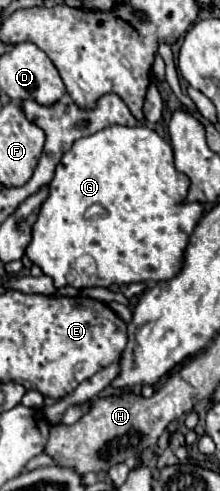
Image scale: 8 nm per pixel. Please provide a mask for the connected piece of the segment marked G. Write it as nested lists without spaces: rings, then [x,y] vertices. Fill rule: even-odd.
[[[114,125],[78,139],[72,149],[64,153],[48,187],[50,195],[34,223],[32,243],[28,245],[26,255],[54,279],[56,289],[64,285],[86,289],[108,287],[112,283],[126,285],[172,279],[182,269],[188,237],[204,213],[202,203],[184,203],[190,179],[176,171],[172,147],[154,129],[144,125]]]

